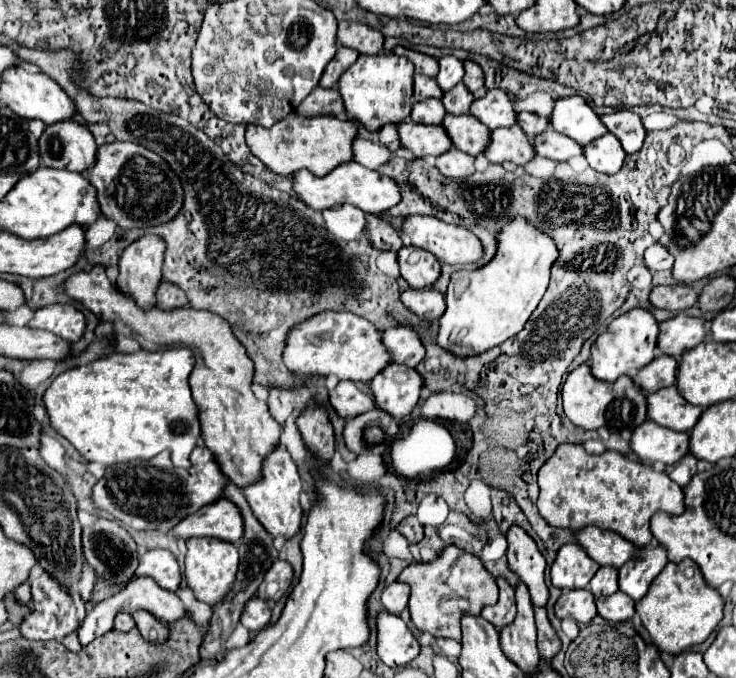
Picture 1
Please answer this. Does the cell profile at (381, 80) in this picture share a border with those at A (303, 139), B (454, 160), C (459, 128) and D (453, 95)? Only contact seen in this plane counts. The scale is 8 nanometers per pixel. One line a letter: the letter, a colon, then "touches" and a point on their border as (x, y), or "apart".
A: touches (352, 120)
B: apart
C: apart
D: apart

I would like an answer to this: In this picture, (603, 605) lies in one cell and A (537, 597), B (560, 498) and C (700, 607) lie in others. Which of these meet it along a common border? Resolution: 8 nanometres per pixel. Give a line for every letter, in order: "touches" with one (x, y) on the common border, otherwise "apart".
A: apart
B: apart
C: touches (635, 610)

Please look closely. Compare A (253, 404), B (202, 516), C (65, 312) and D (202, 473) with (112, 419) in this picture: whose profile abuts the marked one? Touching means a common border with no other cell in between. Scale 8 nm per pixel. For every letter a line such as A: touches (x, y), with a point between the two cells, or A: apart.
A: touches (189, 377)
B: apart
C: apart
D: touches (130, 461)

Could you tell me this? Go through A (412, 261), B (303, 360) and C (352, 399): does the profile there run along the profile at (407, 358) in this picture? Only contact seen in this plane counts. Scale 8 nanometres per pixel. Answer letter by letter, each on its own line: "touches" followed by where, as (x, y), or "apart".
A: apart
B: touches (384, 347)
C: apart

